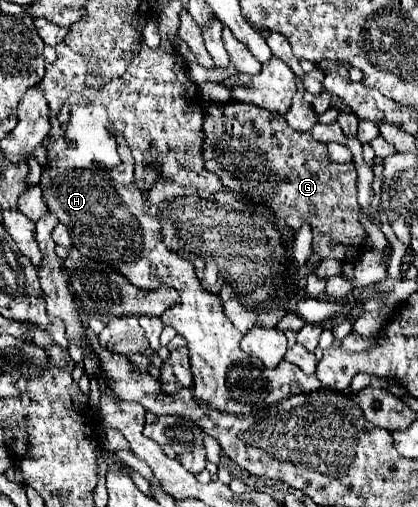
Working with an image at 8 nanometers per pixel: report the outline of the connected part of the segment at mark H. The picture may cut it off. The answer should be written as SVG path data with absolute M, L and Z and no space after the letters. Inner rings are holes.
M65 42L57 44L55 52L57 60L45 64L45 76L39 82L51 110L51 144L47 144L47 166L39 186L47 208L67 226L73 246L83 256L99 264L105 262L111 270L121 272L121 276L129 278L129 282L141 290L169 286L179 292L181 300L177 306L169 306L169 310L161 314L161 320L187 340L193 396L205 410L237 414L239 410L269 406L293 394L319 390L319 378L315 374L305 374L295 364L283 360L275 368L265 368L261 360L243 354L239 348L243 336L223 314L219 294L207 292L195 276L195 266L163 244L159 220L147 214L147 192L157 182L157 176L209 194L221 190L219 178L207 172L201 160L205 102L199 88L187 78L183 56L179 52L167 54L161 48L153 50L141 44L125 76L97 90L85 86L89 62L81 54L69 50ZM71 92L93 94L93 98L73 106L67 124L61 124L57 116ZM117 134L125 136L135 158L135 178L129 186L117 184L109 176L119 156L115 142Z

